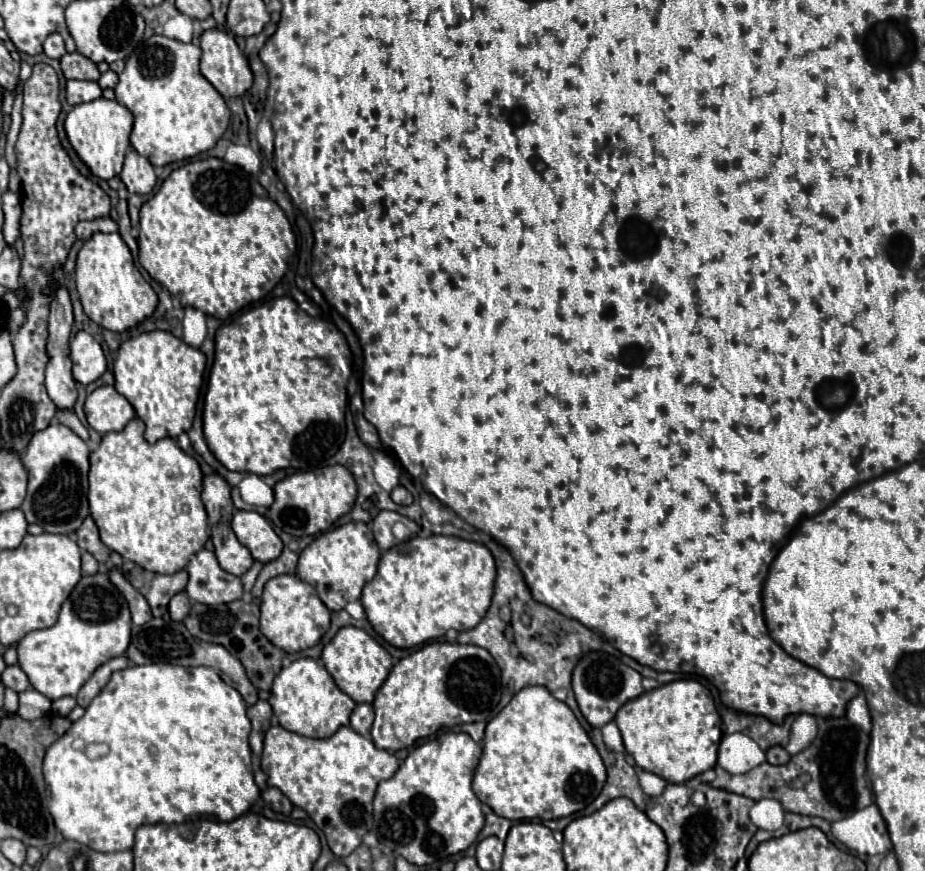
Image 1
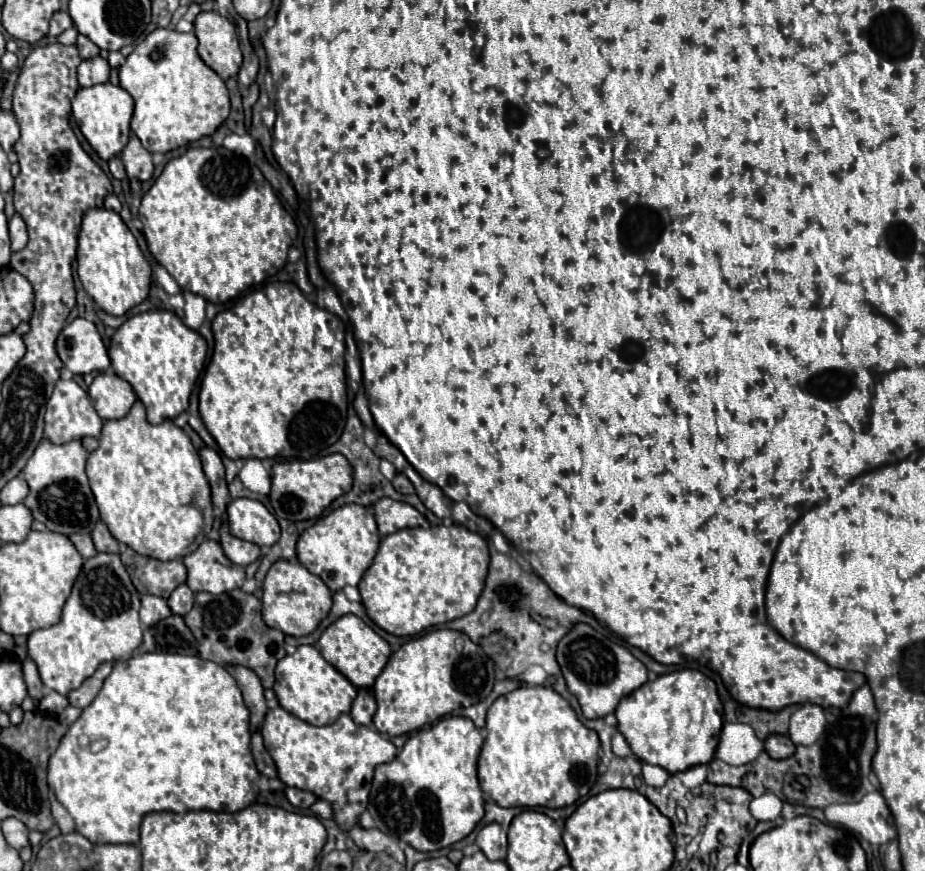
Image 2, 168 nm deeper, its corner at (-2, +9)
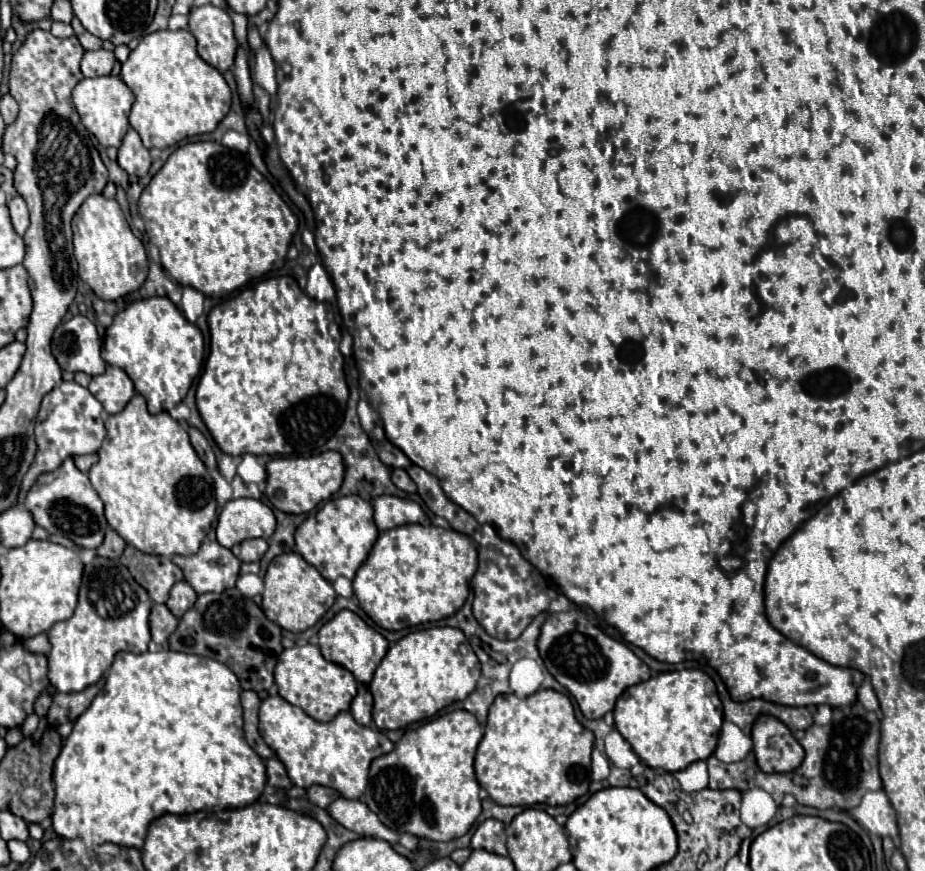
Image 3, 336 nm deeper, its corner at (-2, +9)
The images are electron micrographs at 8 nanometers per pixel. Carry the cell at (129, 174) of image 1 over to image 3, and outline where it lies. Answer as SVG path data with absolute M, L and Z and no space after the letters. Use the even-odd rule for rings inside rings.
M129 130L123 138L123 144L119 148L119 166L133 176L147 176L151 168L151 156L149 150L141 144L141 138L135 130Z

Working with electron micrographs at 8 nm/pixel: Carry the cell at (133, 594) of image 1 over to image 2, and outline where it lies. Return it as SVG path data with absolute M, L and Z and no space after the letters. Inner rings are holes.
M145 594L141 596L141 622L145 626L155 626L159 624L163 618L169 618L171 616L171 610L167 606L167 602L159 596L151 596L151 594Z

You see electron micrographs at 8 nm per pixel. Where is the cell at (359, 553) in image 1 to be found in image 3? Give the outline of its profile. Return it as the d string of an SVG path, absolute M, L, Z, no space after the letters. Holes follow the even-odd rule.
M343 496L325 502L317 512L307 516L295 532L295 550L311 566L315 566L325 580L335 582L339 576L353 580L361 564L367 560L377 536L379 530L373 522L371 504L363 498Z

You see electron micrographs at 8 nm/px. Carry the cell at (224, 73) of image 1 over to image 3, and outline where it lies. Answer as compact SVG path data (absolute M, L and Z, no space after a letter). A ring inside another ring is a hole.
M205 4L189 12L189 30L197 40L197 54L217 68L227 72L237 56L237 40L233 36L233 20L225 8Z

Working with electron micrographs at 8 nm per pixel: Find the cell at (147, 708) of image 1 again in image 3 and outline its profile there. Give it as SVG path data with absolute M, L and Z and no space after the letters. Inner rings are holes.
M159 650L159 652L143 652L143 654L133 654L133 652L119 652L115 656L115 662L109 670L107 682L103 690L95 696L93 704L75 720L73 732L65 740L61 754L55 760L55 770L53 770L53 784L55 788L54 808L51 815L52 826L55 833L61 838L81 838L89 846L99 846L105 842L113 842L119 846L131 846L131 848L141 848L147 826L151 820L159 818L161 814L191 814L199 810L209 810L209 812L219 812L219 810L235 810L235 808L245 808L253 804L267 782L265 776L265 762L257 756L257 752L247 744L245 734L243 734L243 710L239 702L239 680L237 676L223 666L217 660L203 658L197 654L183 654L175 650Z

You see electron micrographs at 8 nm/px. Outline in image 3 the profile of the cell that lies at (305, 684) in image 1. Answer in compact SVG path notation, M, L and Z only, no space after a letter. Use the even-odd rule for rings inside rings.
M297 644L289 650L283 650L275 666L275 684L283 700L299 706L307 716L319 722L331 722L339 712L349 710L351 700L357 694L357 680L353 674L339 664L327 662L321 656L319 646L313 644Z

